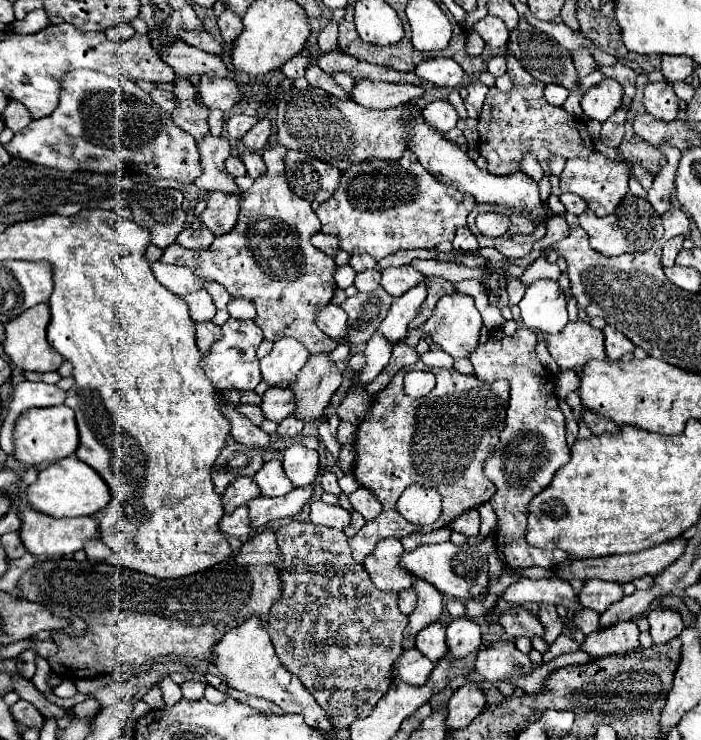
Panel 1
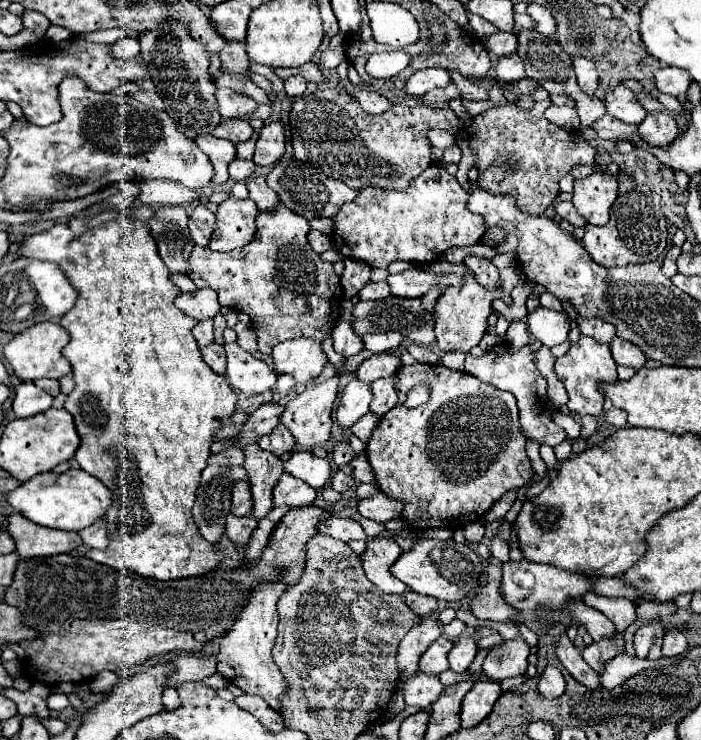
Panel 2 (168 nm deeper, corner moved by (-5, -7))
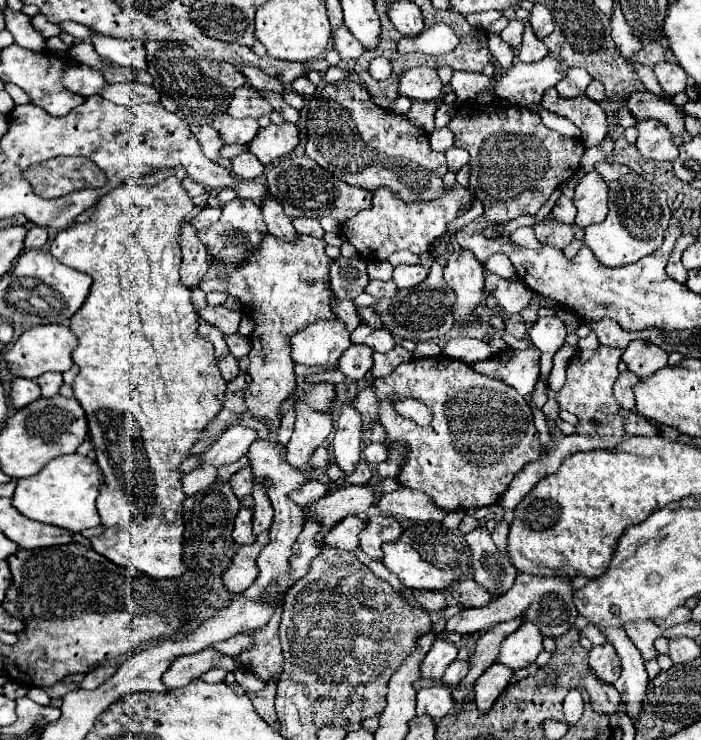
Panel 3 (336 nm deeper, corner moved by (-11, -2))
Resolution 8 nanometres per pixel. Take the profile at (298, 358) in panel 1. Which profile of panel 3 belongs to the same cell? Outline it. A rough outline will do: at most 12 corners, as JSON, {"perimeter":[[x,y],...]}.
{"perimeter":[[341,320],[315,322],[291,338],[291,358],[333,368],[349,344]]}

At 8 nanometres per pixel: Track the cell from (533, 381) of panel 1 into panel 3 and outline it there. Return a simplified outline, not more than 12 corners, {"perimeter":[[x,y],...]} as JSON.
{"perimeter":[[535,348],[505,350],[473,362],[473,370],[503,380],[519,394],[539,378]]}

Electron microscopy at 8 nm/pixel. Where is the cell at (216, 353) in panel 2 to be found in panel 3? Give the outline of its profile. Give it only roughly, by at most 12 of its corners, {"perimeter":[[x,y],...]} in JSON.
{"perimeter":[[227,354],[219,360],[221,376],[229,382],[239,374],[237,358]]}

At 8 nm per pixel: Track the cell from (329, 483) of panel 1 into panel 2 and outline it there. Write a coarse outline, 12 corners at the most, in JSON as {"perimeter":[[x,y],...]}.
{"perimeter":[[337,471],[331,487],[339,493],[357,485],[349,473]]}

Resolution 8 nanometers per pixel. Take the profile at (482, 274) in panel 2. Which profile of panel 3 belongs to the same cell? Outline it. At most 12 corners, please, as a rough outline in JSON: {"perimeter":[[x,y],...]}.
{"perimeter":[[485,270],[485,290],[507,314],[531,300],[523,282]]}

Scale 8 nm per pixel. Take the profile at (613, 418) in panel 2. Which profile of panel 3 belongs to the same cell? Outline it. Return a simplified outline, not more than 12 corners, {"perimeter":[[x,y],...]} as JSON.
{"perimeter":[[625,372],[617,378],[613,396],[625,410],[635,410],[633,386],[639,376]]}

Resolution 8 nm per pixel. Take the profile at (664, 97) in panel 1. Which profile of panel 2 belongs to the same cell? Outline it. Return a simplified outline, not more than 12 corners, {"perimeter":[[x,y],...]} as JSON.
{"perimeter":[[649,113],[637,133],[651,147],[667,147],[679,135],[673,117]]}

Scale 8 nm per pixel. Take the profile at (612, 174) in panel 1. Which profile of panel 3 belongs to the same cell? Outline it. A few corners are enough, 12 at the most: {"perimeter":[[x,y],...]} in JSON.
{"perimeter":[[585,174],[575,188],[575,224],[587,228],[609,212],[601,174]]}

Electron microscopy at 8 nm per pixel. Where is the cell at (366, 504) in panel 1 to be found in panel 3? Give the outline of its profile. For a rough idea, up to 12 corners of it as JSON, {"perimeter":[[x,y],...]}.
{"perimeter":[[407,490],[381,494],[381,514],[417,522],[441,522],[447,516],[431,506],[427,494]]}

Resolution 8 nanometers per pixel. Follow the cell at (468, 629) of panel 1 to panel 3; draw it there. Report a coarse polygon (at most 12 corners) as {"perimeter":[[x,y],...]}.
{"perimeter":[[457,658],[443,674],[445,686],[457,686],[469,662]]}

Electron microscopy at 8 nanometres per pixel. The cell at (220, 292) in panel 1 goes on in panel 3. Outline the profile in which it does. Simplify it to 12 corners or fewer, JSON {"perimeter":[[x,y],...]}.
{"perimeter":[[239,334],[225,336],[229,352],[235,358],[251,352],[249,338]]}

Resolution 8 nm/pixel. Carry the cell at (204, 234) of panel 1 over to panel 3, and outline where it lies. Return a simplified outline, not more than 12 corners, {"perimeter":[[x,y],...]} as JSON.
{"perimeter":[[205,208],[193,218],[197,230],[215,224],[221,208]]}

